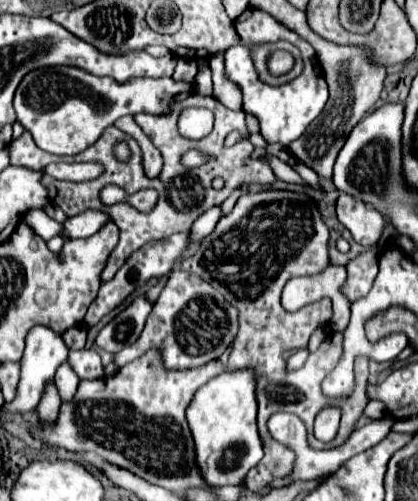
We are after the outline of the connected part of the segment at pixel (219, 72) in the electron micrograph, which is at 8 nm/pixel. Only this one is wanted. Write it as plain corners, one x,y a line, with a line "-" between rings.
217,52
215,56
209,58
209,68
213,72
213,98
217,98
229,110
241,110
243,92
239,92
239,88
231,80
227,80
223,52

